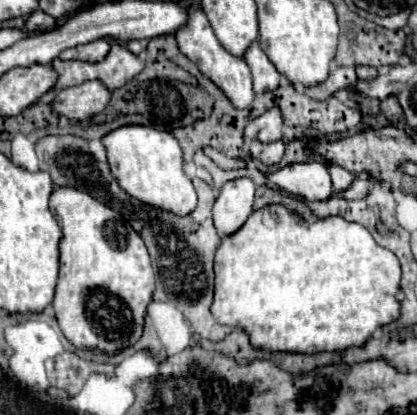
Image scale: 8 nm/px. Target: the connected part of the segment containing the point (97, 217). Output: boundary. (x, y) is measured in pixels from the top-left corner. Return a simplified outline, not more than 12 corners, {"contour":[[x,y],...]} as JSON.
{"contour":[[55,187],[55,319],[75,347],[135,345],[155,289],[139,233]]}

